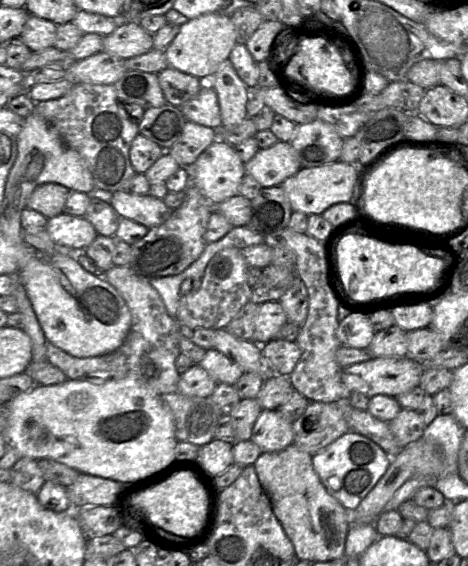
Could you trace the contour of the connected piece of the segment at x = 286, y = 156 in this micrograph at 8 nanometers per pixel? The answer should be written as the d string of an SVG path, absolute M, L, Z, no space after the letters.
M279 140L269 148L260 148L244 166L246 174L254 177L262 187L281 186L302 168L290 142Z

